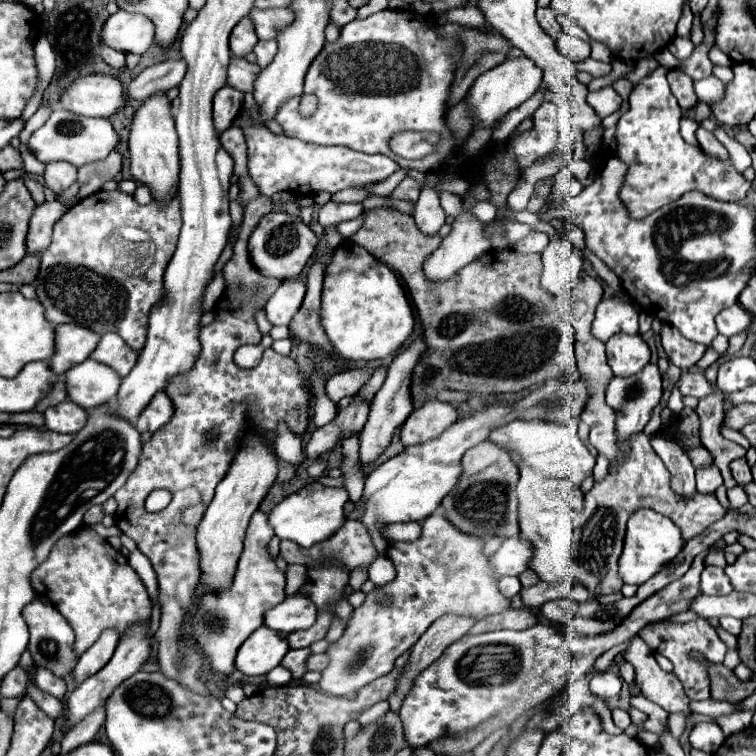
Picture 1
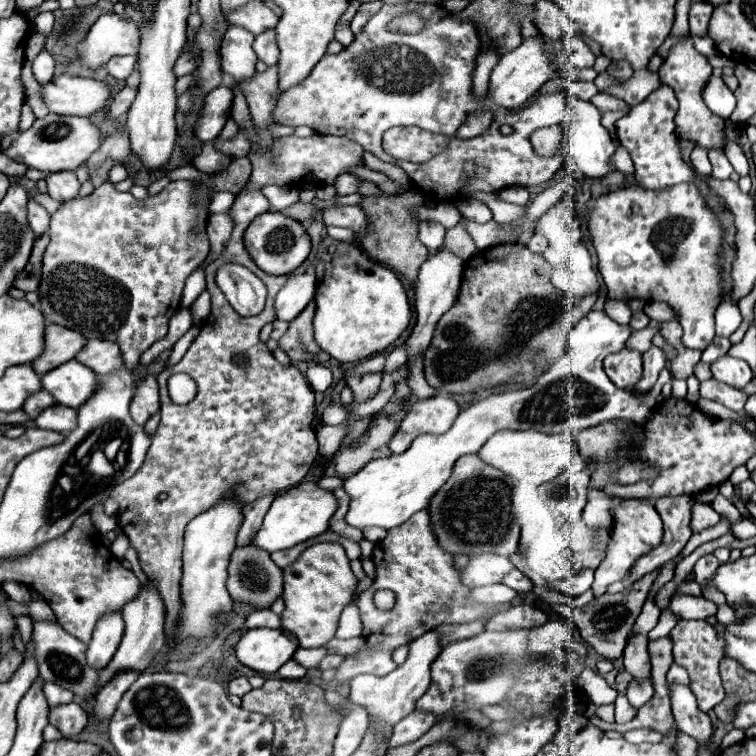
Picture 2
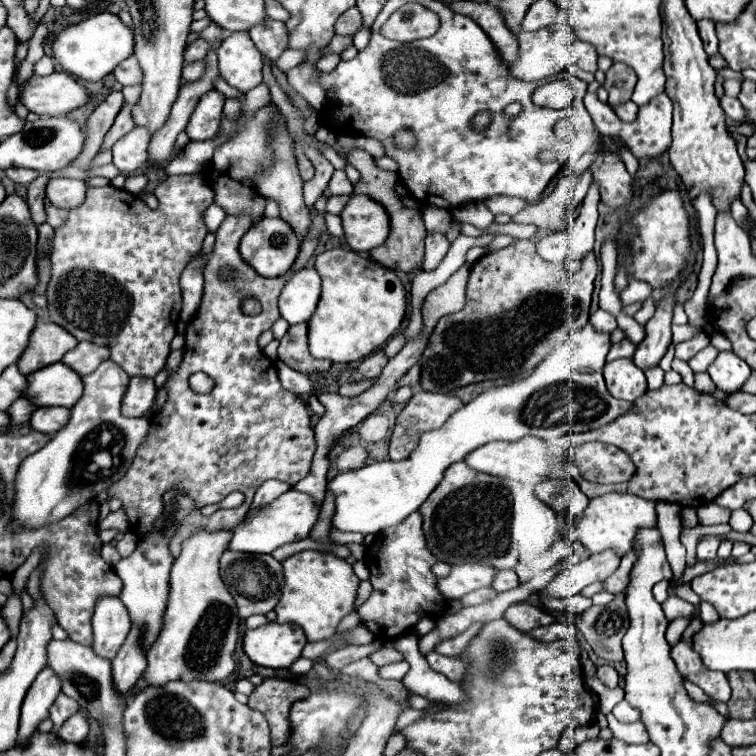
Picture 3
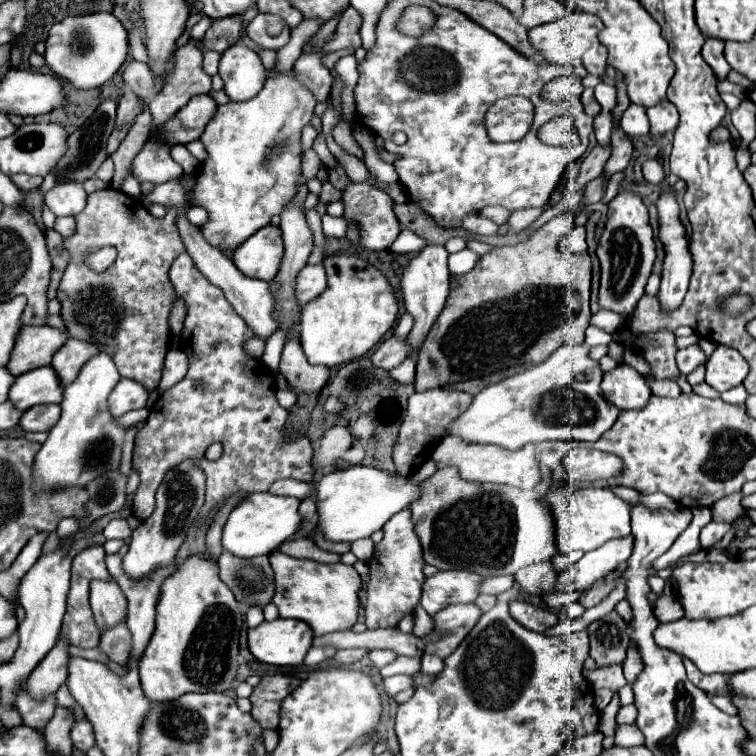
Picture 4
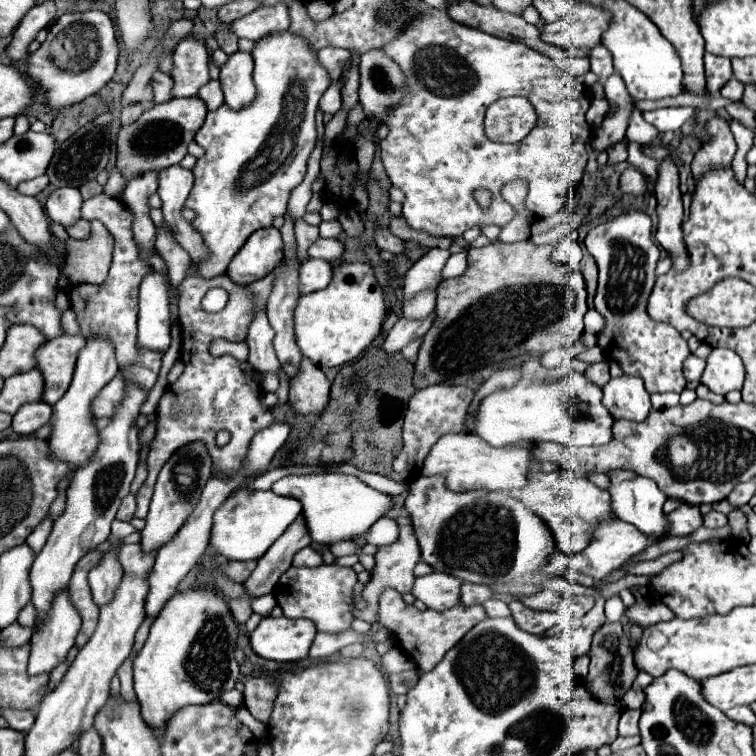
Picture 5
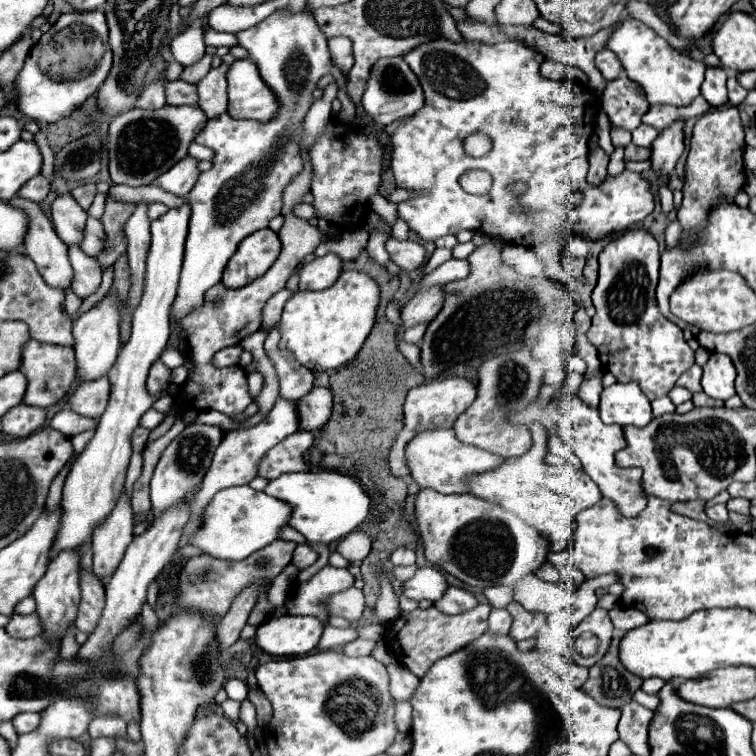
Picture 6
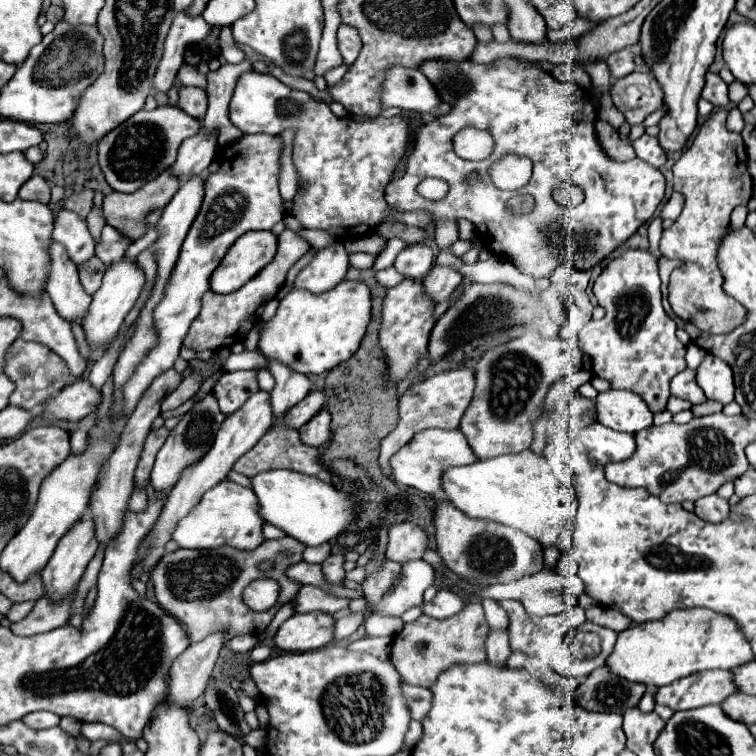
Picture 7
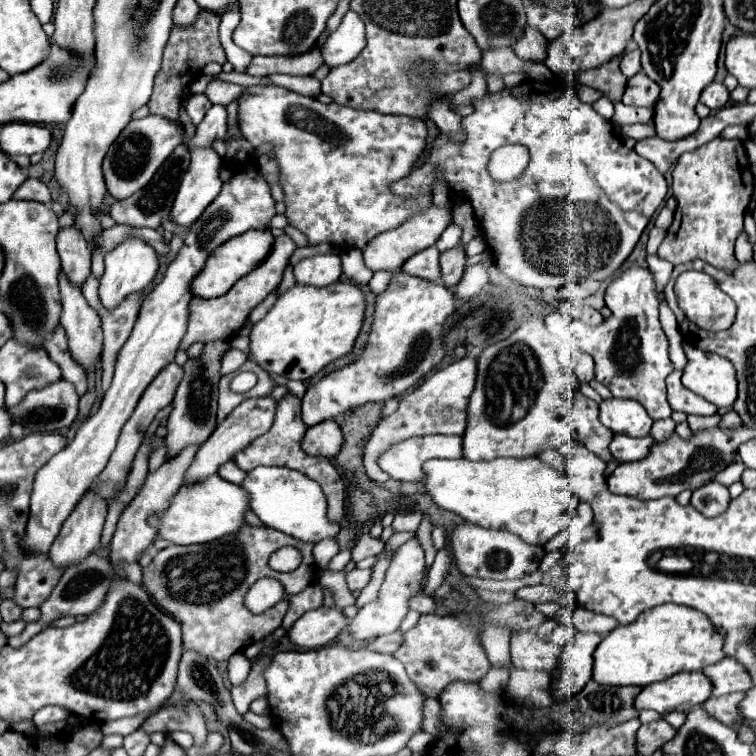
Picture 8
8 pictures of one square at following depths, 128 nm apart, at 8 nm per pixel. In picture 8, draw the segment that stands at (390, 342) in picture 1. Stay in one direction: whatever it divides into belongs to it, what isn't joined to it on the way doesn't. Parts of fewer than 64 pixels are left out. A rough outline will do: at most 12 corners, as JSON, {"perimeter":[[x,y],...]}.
{"perimeter":[[356,284],[292,286],[252,326],[252,360],[306,380],[362,328]]}

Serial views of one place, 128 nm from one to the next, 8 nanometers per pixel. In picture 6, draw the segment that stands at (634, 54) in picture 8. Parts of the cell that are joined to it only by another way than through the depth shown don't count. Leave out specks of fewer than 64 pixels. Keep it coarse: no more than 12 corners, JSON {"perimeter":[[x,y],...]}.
{"perimeter":[[602,48],[596,54],[596,68],[606,80],[622,74],[614,52]]}

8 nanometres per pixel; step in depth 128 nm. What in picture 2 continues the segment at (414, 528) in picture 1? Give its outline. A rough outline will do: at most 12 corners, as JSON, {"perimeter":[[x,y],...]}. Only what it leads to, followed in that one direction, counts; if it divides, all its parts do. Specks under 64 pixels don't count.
{"perimeter":[[379,527],[363,530],[364,539],[381,542],[388,531]]}

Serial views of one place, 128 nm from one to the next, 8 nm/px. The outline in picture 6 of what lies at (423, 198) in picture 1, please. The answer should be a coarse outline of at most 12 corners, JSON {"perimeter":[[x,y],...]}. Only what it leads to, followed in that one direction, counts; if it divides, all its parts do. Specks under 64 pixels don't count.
{"perimeter":[[436,248],[422,274],[432,272],[452,258],[452,250]]}

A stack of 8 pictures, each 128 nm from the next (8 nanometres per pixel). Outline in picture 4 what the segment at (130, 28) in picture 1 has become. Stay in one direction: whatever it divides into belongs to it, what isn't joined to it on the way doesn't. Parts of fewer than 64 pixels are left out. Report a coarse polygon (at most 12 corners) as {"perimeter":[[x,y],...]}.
{"perimeter":[[108,12],[50,28],[46,66],[78,90],[108,82],[128,34]]}

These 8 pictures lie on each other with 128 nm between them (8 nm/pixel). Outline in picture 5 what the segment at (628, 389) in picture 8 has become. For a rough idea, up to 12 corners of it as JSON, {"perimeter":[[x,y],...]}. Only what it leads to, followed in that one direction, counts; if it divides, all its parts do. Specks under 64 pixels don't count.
{"perimeter":[[650,216],[590,228],[598,344],[650,394],[686,388],[688,344],[646,302],[660,248]]}

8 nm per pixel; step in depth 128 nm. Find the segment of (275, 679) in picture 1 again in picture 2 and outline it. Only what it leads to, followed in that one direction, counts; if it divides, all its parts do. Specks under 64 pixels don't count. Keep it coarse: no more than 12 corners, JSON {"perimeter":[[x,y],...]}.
{"perimeter":[[288,660],[279,670],[283,679],[302,679],[306,668]]}

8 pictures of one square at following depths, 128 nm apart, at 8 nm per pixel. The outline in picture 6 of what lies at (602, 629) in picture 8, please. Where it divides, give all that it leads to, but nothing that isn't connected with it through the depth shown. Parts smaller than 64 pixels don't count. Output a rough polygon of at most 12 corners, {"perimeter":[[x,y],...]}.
{"perimeter":[[636,608],[610,610],[616,632],[626,634],[640,624],[650,622]]}

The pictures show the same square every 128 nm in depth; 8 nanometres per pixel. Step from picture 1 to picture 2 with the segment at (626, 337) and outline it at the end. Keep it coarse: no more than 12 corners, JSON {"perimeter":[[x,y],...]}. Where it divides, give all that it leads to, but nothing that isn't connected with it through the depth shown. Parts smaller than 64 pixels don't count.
{"perimeter":[[622,348],[604,360],[618,388],[642,376],[642,354]]}

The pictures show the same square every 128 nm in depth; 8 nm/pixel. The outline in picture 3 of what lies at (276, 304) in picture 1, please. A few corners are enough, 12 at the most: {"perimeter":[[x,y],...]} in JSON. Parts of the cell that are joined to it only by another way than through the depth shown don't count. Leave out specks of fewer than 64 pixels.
{"perimeter":[[314,268],[292,274],[278,298],[288,324],[306,322],[320,298]]}

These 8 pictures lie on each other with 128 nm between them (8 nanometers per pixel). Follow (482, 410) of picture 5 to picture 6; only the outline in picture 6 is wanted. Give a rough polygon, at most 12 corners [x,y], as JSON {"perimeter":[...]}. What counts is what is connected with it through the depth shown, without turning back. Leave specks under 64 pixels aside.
{"perimeter":[[578,394],[532,400],[506,416],[540,424],[580,458],[624,516],[648,494],[642,469],[615,465],[624,432]]}

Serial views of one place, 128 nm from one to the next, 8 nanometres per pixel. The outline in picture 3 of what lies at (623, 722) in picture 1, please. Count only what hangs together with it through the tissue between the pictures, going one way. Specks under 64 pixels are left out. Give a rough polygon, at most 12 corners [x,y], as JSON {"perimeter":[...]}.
{"perimeter":[[626,702],[616,704],[612,714],[620,722],[638,722],[640,712]]}

